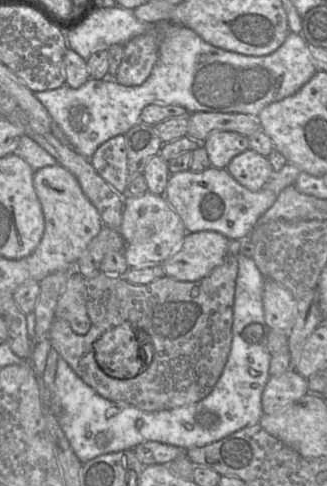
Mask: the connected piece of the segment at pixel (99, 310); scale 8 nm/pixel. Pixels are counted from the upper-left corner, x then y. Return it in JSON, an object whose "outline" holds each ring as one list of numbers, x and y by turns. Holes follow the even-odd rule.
{"outline":[[226,254,223,262,207,276,197,281,178,281,163,276,148,284,134,285,123,276,99,273,85,279,86,309,90,329,84,335,73,332,69,322,54,318,47,338,60,358,64,359,74,373,98,395,115,403,126,403,146,412,170,410,194,404,205,398,214,388,225,367,232,343,232,322,235,283,238,271,238,254],[129,322,135,332,145,331,154,347,152,362,141,373,130,379,116,379,106,375,94,356,94,343,107,330]]}

